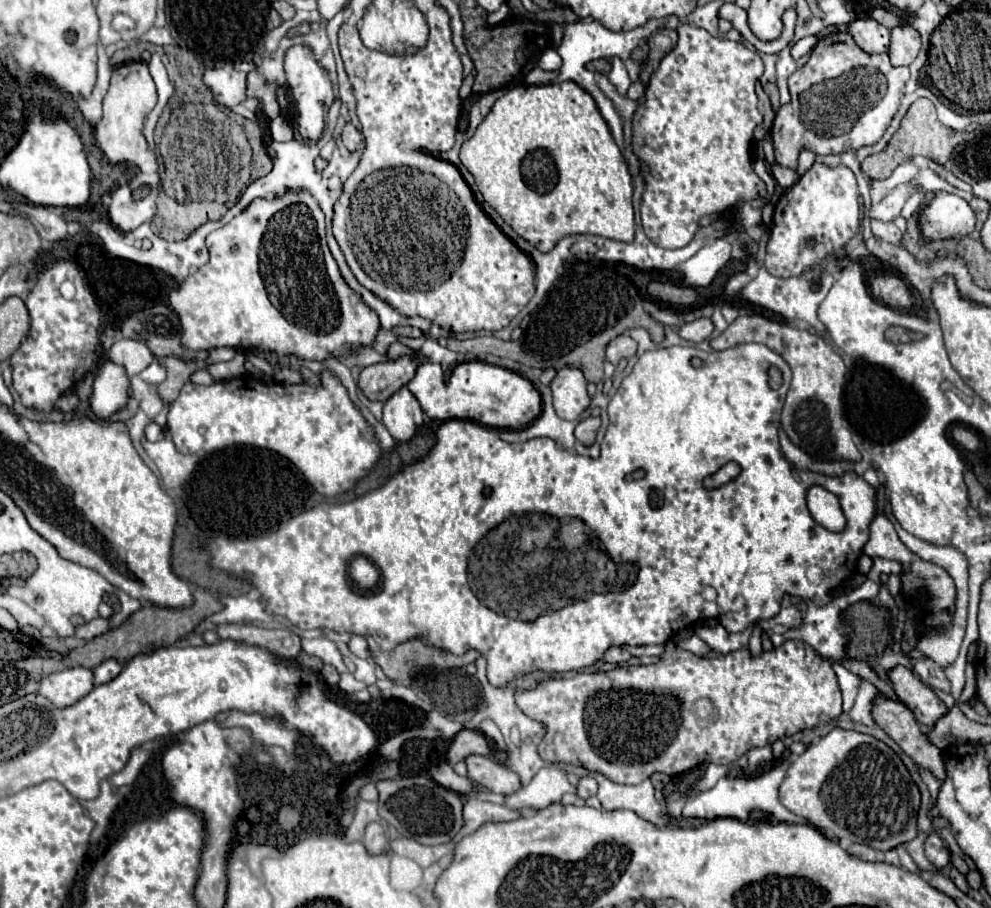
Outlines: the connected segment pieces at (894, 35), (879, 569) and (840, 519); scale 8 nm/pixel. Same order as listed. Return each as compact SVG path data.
M910 24L905 25L904 28L893 28L891 30L890 61L892 65L910 65L918 51L920 51L920 37L918 32Z
M874 559L874 567L868 573L868 579L872 581L880 581L880 575L898 575L900 573L900 563L898 561L890 561L890 559Z
M820 485L808 489L808 509L812 517L830 531L842 531L846 525L838 497Z

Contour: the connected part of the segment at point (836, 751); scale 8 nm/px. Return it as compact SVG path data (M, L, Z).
M834 727L816 745L810 745L800 757L796 757L796 761L788 767L784 783L780 785L780 801L792 813L808 819L826 835L834 839L850 839L852 843L864 843L878 851L888 851L916 837L916 815L920 807L916 783L886 743L858 731Z

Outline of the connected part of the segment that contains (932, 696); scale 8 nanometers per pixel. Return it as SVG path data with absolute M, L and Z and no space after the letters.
M896 665L888 671L888 679L898 699L912 709L918 723L932 727L936 719L940 719L948 711L948 707L936 697L936 693L926 683L922 683L908 667Z

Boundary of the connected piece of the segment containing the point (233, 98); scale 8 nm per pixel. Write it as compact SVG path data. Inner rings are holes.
M222 67L222 69L208 69L204 73L204 83L206 87L212 89L214 99L232 109L240 101L244 101L244 87L246 87L246 73L236 71L232 67Z

